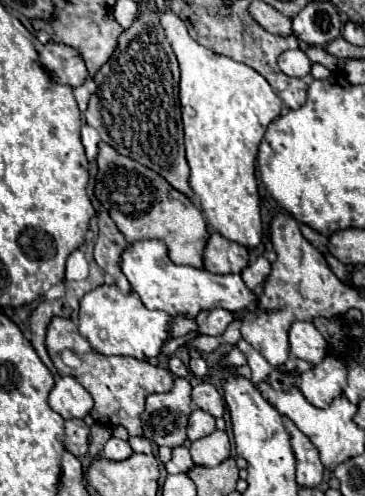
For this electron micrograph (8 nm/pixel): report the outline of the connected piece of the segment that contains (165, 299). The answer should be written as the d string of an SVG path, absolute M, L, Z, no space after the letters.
M156 239L130 243L128 249L122 253L120 267L148 309L160 309L172 317L184 315L194 319L202 309L214 309L214 307L238 313L248 309L256 301L256 295L244 285L240 275L234 273L214 275L206 269L196 269L190 265L174 265L168 259L166 245Z

